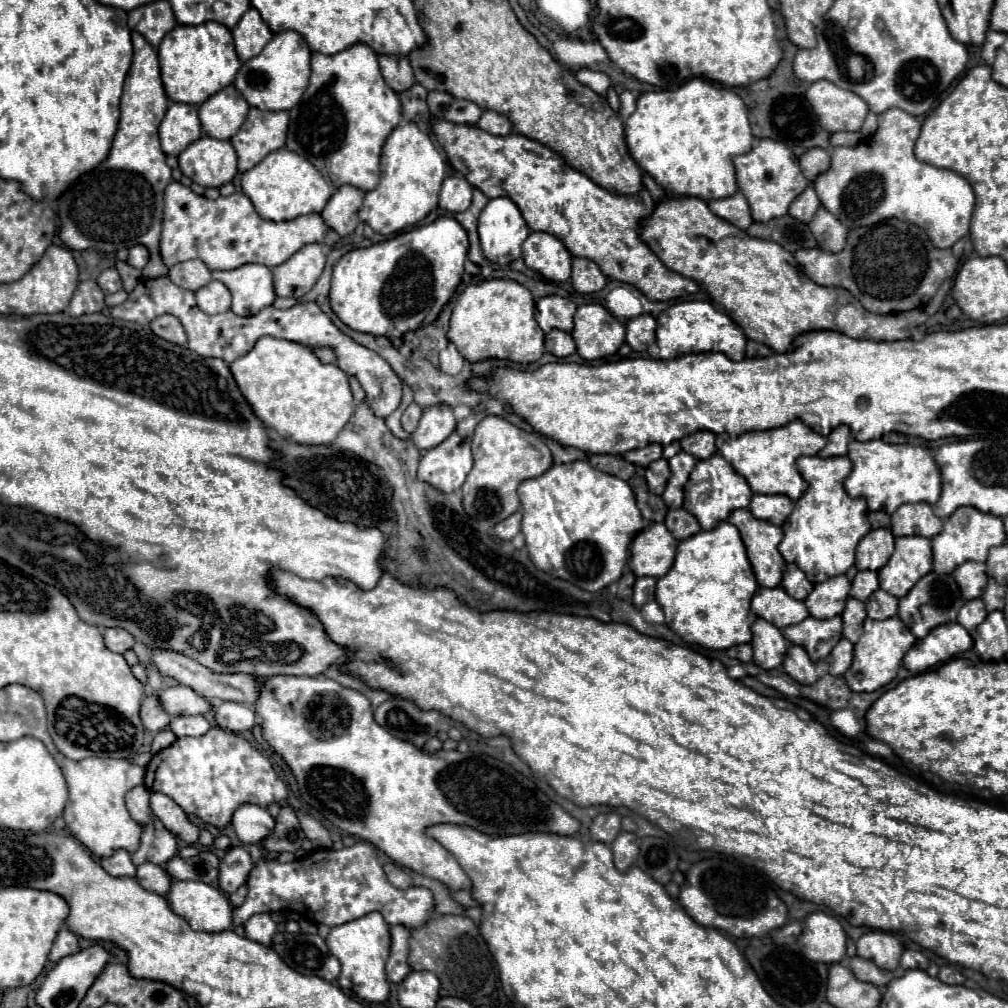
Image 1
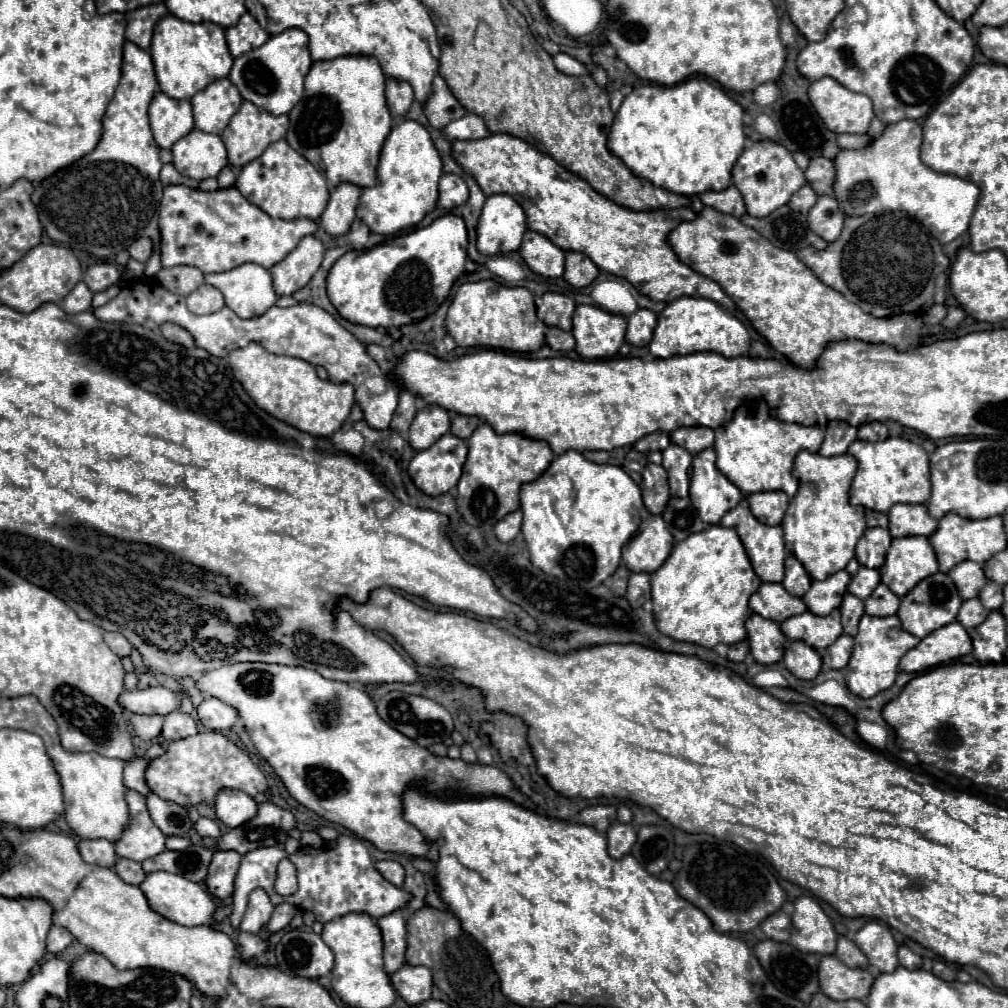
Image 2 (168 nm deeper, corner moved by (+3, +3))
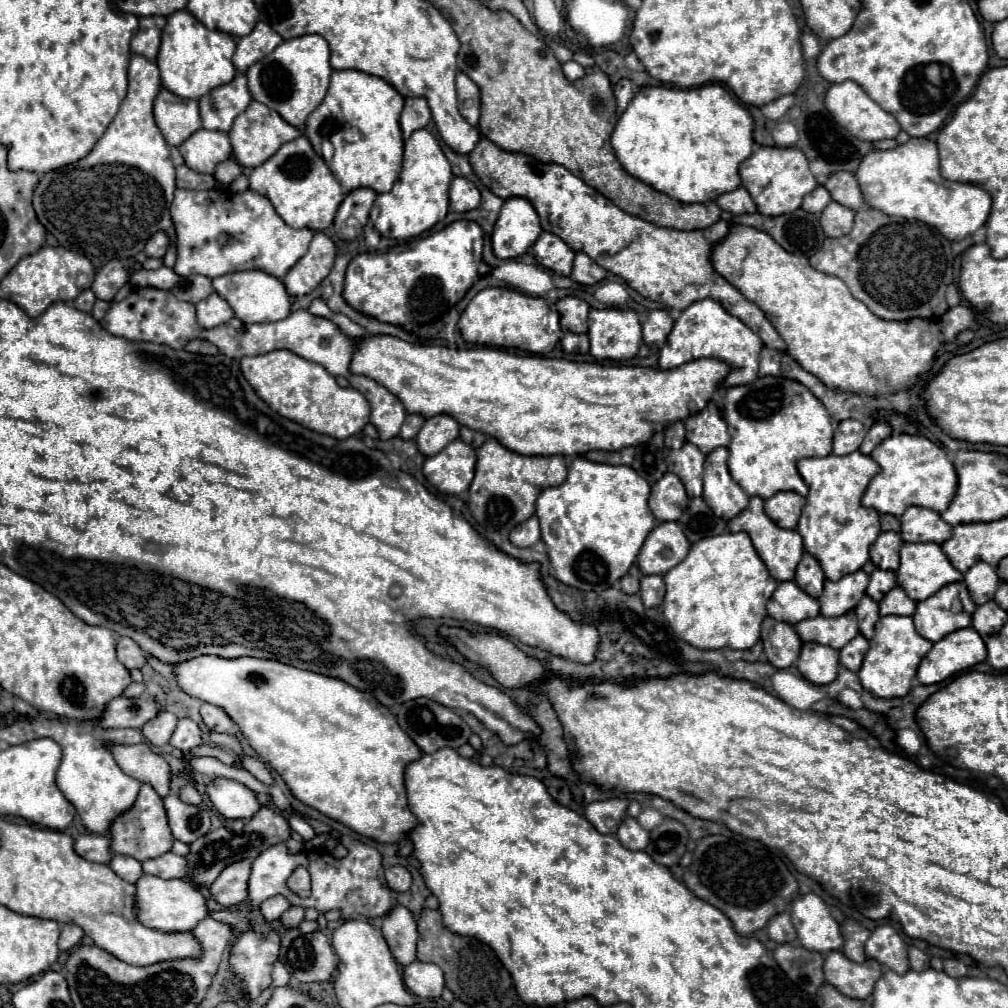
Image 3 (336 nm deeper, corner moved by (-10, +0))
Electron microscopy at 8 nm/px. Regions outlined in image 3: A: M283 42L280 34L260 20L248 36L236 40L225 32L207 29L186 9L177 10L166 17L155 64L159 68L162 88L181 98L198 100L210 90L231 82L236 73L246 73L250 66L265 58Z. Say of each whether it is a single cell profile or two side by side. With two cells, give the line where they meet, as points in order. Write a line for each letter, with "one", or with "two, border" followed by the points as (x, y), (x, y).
A: two, border (237, 40), (231, 59), (237, 72)

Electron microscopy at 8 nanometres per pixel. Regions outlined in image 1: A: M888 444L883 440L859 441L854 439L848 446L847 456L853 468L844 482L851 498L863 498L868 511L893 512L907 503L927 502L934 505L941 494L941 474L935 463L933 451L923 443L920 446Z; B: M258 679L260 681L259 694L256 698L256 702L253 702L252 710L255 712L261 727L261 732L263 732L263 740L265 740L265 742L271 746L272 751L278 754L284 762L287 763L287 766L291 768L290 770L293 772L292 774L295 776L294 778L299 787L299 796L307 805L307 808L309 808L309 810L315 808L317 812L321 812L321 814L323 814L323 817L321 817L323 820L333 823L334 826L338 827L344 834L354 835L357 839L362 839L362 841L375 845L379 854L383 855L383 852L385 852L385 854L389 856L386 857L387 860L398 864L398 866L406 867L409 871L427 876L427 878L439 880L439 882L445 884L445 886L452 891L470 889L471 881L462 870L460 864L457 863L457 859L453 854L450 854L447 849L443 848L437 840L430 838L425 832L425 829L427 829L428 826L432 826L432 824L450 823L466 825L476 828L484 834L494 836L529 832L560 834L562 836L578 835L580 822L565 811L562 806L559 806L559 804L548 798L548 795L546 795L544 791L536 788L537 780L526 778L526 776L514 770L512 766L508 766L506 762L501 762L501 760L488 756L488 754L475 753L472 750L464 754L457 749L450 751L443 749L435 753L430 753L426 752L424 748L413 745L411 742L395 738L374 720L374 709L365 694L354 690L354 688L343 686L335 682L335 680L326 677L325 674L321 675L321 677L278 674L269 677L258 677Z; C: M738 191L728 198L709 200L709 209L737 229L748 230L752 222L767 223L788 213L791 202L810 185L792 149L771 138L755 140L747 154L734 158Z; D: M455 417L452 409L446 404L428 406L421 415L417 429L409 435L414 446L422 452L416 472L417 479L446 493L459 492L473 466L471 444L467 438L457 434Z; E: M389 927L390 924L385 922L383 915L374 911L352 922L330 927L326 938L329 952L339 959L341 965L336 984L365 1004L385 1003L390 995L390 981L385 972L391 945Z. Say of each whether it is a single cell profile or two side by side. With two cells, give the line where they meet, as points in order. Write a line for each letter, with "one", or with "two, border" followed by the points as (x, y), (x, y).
A: one
B: one
C: two, border (738, 191), (746, 199), (750, 214), (754, 220)
D: two, border (455, 431), (438, 445), (422, 452)
E: one

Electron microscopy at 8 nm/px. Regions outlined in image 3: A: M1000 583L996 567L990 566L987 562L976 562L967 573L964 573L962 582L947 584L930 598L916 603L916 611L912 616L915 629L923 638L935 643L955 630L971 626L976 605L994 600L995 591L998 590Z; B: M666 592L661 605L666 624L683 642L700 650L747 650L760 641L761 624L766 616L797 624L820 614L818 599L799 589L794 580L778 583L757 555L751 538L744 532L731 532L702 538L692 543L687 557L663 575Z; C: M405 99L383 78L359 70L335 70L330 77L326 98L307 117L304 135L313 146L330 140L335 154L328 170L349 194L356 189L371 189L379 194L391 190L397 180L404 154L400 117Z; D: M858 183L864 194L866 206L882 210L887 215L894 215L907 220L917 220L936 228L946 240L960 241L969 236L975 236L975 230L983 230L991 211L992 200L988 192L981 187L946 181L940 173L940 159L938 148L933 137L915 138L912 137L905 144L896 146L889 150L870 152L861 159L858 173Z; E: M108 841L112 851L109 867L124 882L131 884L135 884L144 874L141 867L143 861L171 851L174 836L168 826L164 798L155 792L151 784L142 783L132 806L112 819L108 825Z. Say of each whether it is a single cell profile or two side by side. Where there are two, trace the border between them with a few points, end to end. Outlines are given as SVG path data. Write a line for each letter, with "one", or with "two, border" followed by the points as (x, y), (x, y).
A: two, border (963, 581), (970, 599), (976, 604)
B: two, border (778, 583), (765, 604), (768, 615)
C: one
D: one
E: two, border (112, 853), (134, 857), (141, 862)

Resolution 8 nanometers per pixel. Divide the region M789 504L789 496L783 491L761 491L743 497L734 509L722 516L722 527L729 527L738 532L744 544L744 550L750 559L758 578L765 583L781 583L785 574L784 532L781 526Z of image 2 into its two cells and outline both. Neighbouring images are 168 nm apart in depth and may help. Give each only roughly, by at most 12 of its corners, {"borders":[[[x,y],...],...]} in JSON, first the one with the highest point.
{"borders":[[[783,491],[751,493],[755,519],[781,525],[789,504]],[[746,497],[719,524],[738,532],[765,583],[783,581],[781,525],[755,519]]]}

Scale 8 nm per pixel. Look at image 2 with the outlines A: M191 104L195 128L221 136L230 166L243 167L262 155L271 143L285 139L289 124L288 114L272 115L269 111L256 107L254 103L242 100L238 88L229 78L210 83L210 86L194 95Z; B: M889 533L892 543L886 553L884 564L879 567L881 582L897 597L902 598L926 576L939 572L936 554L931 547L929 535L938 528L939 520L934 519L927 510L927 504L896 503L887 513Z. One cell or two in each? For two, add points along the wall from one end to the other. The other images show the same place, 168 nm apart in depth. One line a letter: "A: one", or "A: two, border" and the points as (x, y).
A: two, border (243, 100), (239, 109), (229, 119), (229, 122), (220, 134)
B: two, border (928, 537), (908, 535), (893, 538)

